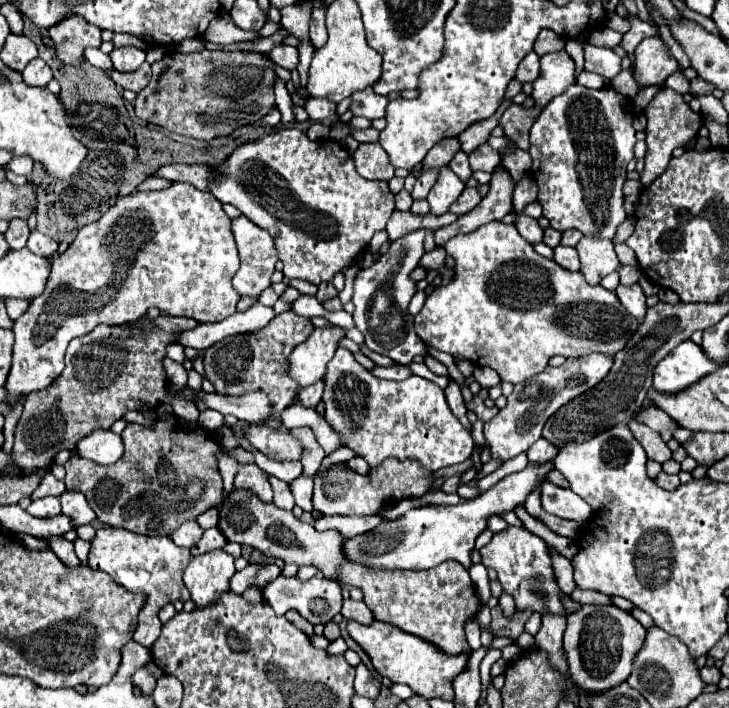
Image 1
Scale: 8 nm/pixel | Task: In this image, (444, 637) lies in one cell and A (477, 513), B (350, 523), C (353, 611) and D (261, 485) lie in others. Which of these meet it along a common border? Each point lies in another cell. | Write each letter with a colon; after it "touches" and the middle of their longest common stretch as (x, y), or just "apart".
A: touches (397, 568)
B: touches (328, 530)
C: touches (369, 609)
D: touches (255, 494)

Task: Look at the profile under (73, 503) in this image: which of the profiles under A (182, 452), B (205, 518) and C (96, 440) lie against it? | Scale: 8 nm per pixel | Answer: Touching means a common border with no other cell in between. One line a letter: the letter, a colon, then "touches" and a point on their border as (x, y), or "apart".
A: touches (85, 498)
B: apart
C: apart

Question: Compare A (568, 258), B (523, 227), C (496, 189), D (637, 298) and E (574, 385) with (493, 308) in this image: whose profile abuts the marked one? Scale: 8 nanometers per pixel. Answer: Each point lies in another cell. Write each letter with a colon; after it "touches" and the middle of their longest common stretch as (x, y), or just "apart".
A: touches (563, 267)
B: touches (521, 235)
C: touches (471, 231)
D: touches (625, 307)
E: touches (590, 353)

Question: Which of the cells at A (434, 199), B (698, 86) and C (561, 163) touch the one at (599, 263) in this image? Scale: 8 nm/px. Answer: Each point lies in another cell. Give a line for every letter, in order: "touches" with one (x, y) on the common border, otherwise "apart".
A: apart
B: apart
C: touches (597, 237)

